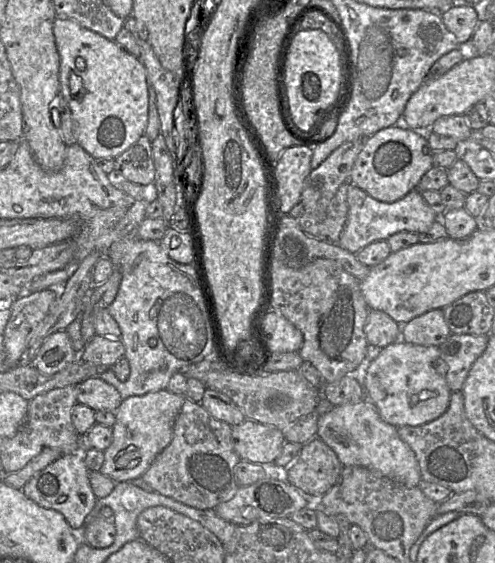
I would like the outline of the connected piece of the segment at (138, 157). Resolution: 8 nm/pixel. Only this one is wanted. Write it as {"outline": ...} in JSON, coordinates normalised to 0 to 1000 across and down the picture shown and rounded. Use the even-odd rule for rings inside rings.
{"outline":[[[287,240],[263,263],[232,281],[232,302],[255,320],[285,330],[313,323],[315,302],[305,252],[295,240]]]}

